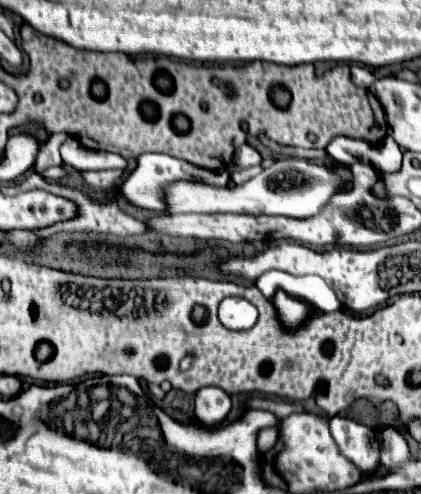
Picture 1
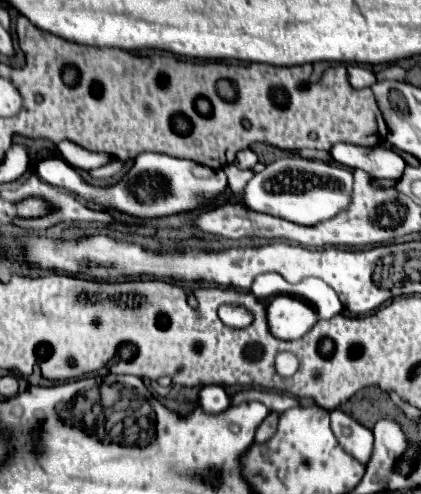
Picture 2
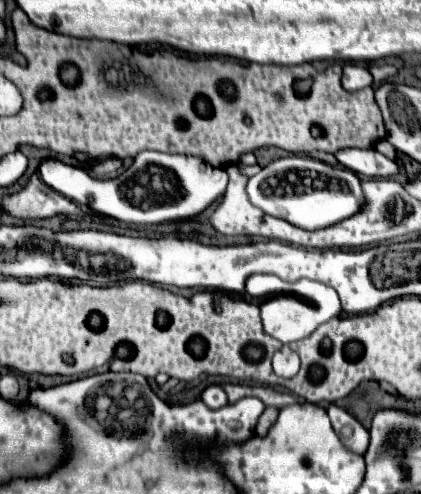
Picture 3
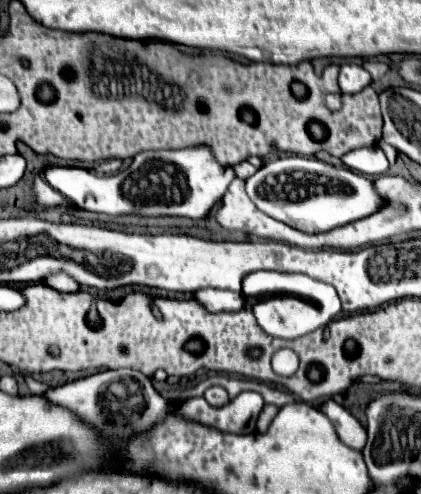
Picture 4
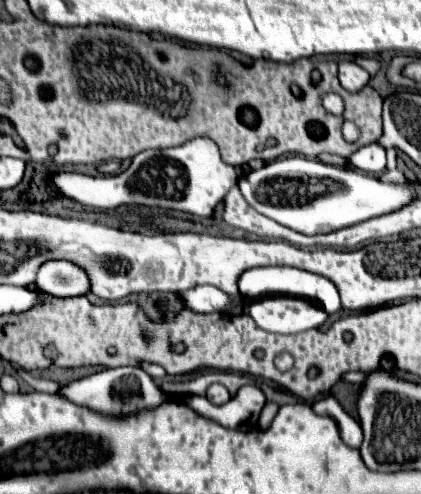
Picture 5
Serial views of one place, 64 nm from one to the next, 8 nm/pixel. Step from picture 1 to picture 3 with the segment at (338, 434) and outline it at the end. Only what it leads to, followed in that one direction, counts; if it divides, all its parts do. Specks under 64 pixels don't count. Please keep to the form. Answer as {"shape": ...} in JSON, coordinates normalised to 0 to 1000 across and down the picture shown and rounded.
{"shape":[[[789,818],[779,826],[779,842],[789,850],[789,866],[803,879],[808,895],[827,911],[865,923],[874,911],[874,899],[879,899],[879,874],[841,842],[831,842],[822,830],[803,826],[798,818]]]}

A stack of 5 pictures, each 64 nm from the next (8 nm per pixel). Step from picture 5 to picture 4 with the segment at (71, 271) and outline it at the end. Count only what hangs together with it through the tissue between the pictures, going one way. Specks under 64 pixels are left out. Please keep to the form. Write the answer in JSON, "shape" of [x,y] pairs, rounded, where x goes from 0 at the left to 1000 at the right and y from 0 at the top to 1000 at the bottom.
{"shape":[[[133,555],[133,559],[114,559],[105,563],[105,571],[143,591],[181,591],[190,583],[190,575],[181,575],[166,559],[152,559],[152,555]]]}

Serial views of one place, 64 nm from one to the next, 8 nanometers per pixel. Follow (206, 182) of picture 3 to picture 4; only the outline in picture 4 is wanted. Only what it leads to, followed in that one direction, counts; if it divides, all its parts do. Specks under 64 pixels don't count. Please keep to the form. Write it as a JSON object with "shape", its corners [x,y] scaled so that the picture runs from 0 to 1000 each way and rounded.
{"shape":[[[489,296],[437,304],[361,304],[318,316],[318,328],[285,352],[228,356],[200,340],[109,336],[109,368],[157,397],[176,417],[261,437],[437,437],[485,441],[532,397],[556,360],[556,344],[523,336]]]}

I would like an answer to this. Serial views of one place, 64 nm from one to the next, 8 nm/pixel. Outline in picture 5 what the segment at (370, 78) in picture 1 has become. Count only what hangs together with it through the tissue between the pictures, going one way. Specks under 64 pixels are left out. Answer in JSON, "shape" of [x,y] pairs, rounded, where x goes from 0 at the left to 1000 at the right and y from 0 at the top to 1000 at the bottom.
{"shape":[[[808,126],[803,130],[803,158],[817,182],[827,186],[850,186],[855,178],[865,178],[879,162],[879,150],[855,138],[846,126]]]}

